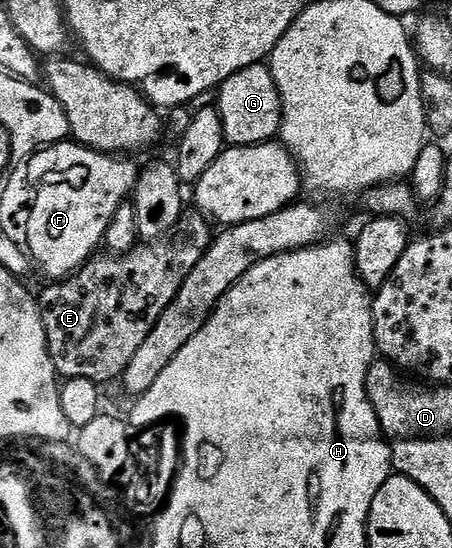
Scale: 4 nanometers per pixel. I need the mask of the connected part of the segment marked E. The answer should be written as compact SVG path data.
M185 212L172 232L159 242L137 244L127 254L93 257L71 278L48 284L38 294L38 305L44 316L48 355L52 358L57 375L64 380L81 378L97 384L112 382L115 378L117 381L130 360L134 360L134 352L138 352L138 348L142 348L146 341L146 336L150 336L150 328L158 324L158 316L162 316L170 300L178 296L178 288L182 288L186 276L194 272L194 264L202 260L202 256L212 245L213 237L214 230L209 219L199 212Z

